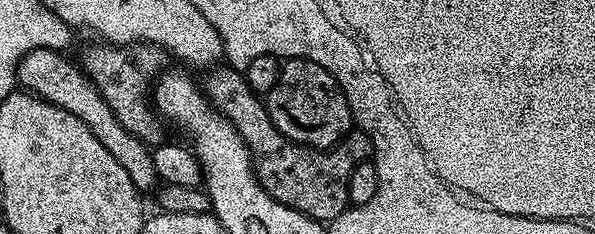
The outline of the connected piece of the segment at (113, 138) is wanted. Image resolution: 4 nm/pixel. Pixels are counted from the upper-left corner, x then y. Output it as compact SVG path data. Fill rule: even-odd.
M30 50L19 62L19 73L17 82L20 87L28 94L34 94L36 98L44 98L49 104L61 107L65 112L77 116L101 144L129 172L129 180L140 192L147 190L154 191L157 186L155 169L153 168L153 156L148 143L141 141L137 136L133 136L117 120L117 116L111 114L109 104L101 96L101 92L91 79L87 77L82 65L78 61L70 62L66 53L57 50Z

